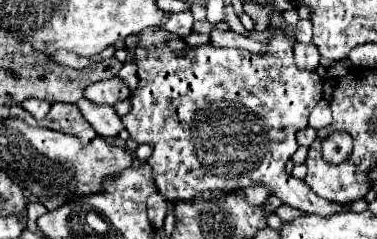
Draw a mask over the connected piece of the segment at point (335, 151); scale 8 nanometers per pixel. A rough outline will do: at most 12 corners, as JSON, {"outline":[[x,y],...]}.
{"outline":[[334,131],[322,141],[322,157],[332,165],[348,161],[352,137]]}

